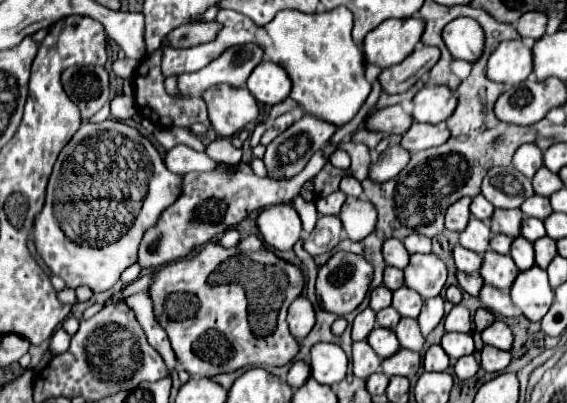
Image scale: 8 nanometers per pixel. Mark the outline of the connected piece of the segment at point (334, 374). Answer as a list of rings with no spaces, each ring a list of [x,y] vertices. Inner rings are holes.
[[[317,343],[311,347],[311,375],[323,385],[337,385],[347,373],[347,355],[337,343]]]

